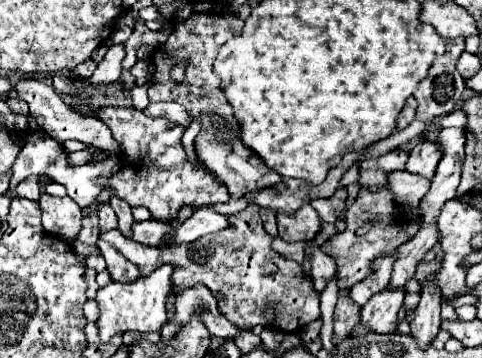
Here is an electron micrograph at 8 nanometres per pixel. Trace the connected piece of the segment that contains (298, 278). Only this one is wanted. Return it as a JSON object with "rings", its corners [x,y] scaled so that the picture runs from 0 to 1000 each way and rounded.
{"rings":[[[517,567],[500,595],[475,601],[475,628],[463,645],[421,656],[417,668],[384,684],[309,690],[263,668],[247,640],[214,645],[205,662],[280,735],[297,768],[309,768],[309,757],[330,740],[355,735],[363,746],[359,818],[409,791],[429,796],[442,818],[463,818],[467,841],[454,846],[454,869],[496,919],[541,902],[595,930],[624,925],[637,902],[662,885],[662,818],[649,813],[641,779],[629,779],[629,751],[620,735],[566,701],[566,662],[550,645],[546,623],[537,612],[508,617],[508,595],[537,595],[537,578]]]}

